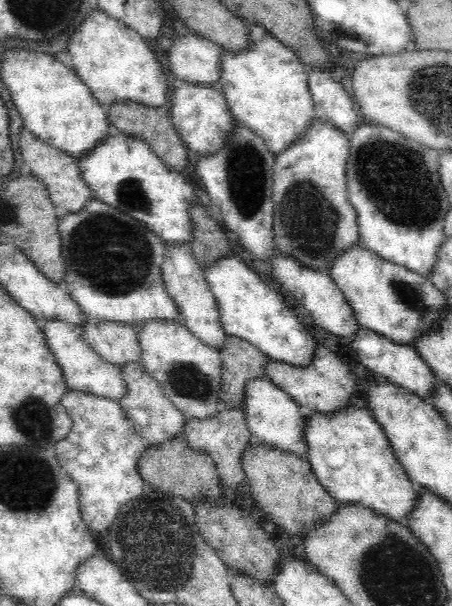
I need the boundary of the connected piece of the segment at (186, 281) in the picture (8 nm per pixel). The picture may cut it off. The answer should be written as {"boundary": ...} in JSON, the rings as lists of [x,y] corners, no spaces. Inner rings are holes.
{"boundary":[[[185,243],[169,244],[163,253],[160,263],[160,278],[164,284],[164,291],[174,302],[177,318],[184,324],[202,343],[219,350],[226,337],[220,325],[215,299],[207,290],[204,282],[203,267],[194,259],[191,250]]]}

